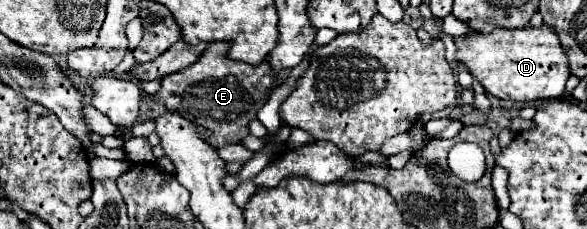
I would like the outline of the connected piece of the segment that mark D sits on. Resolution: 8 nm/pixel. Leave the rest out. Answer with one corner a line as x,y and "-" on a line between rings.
551,25
519,27
519,29
495,29
493,33
471,33
469,37
457,37
457,59
463,61
473,77
485,87
487,93
511,99
511,101
537,101
553,99
565,93
565,83
571,75
565,49
559,43
559,35

